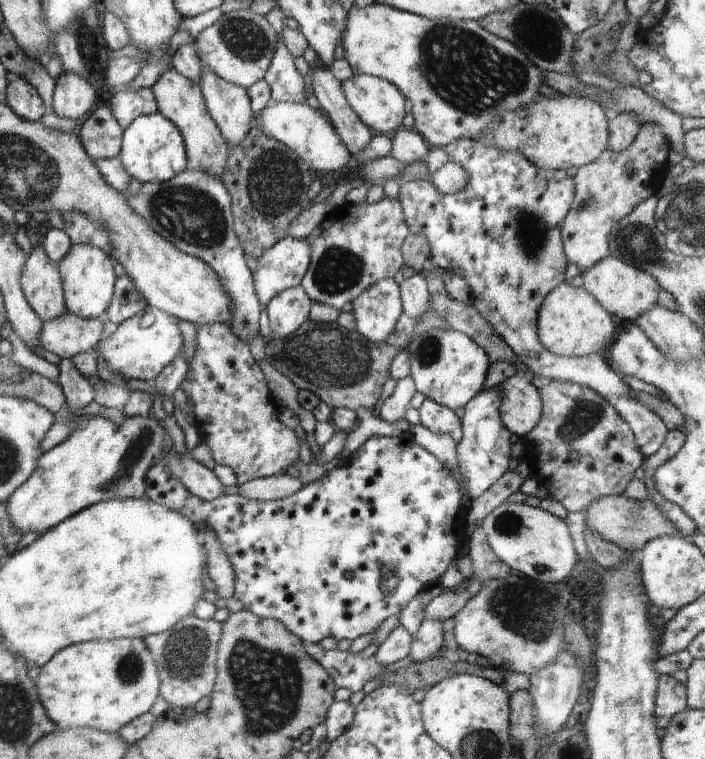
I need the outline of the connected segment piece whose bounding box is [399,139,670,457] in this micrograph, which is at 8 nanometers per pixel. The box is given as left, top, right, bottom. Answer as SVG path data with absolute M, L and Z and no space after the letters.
M456 139L448 146L443 147L443 149L446 150L452 161L465 167L466 172L469 174L469 181L460 192L449 195L442 194L430 180L416 179L400 184L399 201L409 232L419 235L423 234L426 237L426 240L429 242L429 259L437 267L440 269L454 268L461 271L463 280L466 281L471 288L474 302L472 305L476 307L478 312L480 312L480 314L494 327L494 330L502 337L502 340L510 346L522 365L526 366L528 370L534 371L538 376L542 376L545 381L568 381L583 387L591 388L594 392L602 395L614 407L614 410L630 425L635 436L637 447L643 452L644 456L649 457L655 452L658 452L658 449L665 442L665 438L670 430L668 430L667 426L662 422L662 419L655 412L652 412L649 408L646 408L643 404L640 404L629 396L629 387L622 381L622 376L610 366L605 353L584 355L583 357L563 357L562 355L557 355L544 349L542 343L538 340L537 314L539 306L550 290L565 280L564 273L568 262L563 251L561 228L564 217L568 214L571 202L573 201L575 191L573 179L568 177L564 170L538 168L519 151L507 151L506 149L499 149L498 147L483 147L481 143L474 139Z

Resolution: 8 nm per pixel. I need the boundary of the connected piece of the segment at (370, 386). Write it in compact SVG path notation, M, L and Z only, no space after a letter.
M306 319L295 333L270 340L266 358L288 376L299 390L314 392L330 408L346 407L355 413L360 408L373 410L381 398L381 390L388 380L389 366L402 350L388 343L377 345L363 337L357 329L348 330L337 322L318 324Z

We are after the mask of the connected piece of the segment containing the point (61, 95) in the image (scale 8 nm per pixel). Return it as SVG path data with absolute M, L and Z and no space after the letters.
M63 70L55 79L51 111L58 116L72 118L80 124L90 114L90 108L94 108L94 102L96 103L97 99L98 96L92 83L86 82L79 74Z

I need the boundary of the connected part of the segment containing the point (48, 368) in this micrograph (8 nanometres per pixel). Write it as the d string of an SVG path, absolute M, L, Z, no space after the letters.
M13 332L8 337L12 343L12 356L10 359L20 365L24 371L29 373L38 373L51 381L59 381L59 368L57 364L48 362L46 359L34 354Z

